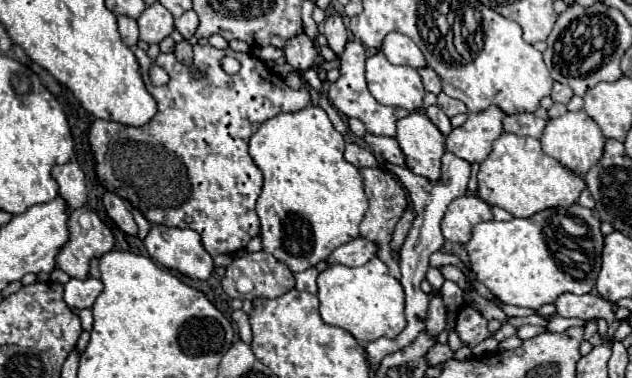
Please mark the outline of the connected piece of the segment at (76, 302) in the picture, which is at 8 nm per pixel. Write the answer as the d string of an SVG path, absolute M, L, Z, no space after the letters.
M89 276L85 280L77 280L77 278L71 278L67 284L65 284L65 302L71 306L71 308L91 308L93 302L97 300L97 296L101 294L103 290L103 284L101 280Z

